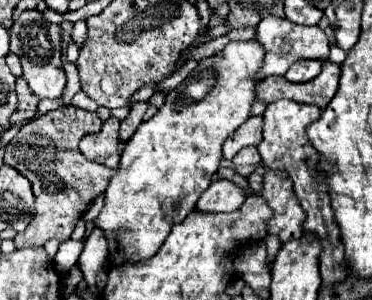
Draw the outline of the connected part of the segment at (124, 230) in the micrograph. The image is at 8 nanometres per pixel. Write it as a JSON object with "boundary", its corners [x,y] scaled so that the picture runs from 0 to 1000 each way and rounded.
{"boundary":[[[691,133],[616,140],[599,173],[540,200],[535,220],[449,313],[438,360],[427,360],[406,400],[384,407],[358,460],[341,467],[325,507],[315,580],[293,600],[293,620],[282,633],[282,680],[266,720],[250,733],[255,753],[272,760],[282,780],[298,887],[379,873],[422,847],[460,760],[492,740],[497,720],[524,693],[530,660],[546,633],[562,627],[573,580],[589,567],[589,540],[599,527],[599,473],[669,393],[691,287],[691,267],[680,253],[696,240],[707,187],[712,167]]]}

